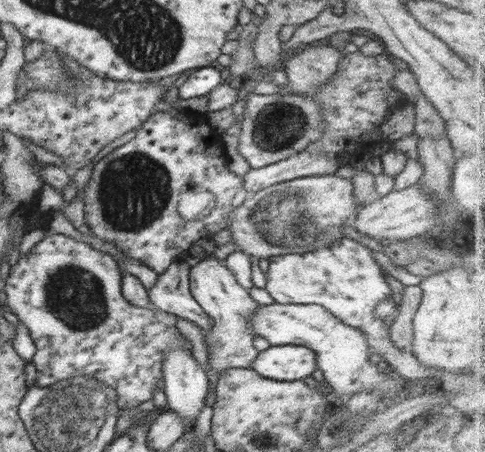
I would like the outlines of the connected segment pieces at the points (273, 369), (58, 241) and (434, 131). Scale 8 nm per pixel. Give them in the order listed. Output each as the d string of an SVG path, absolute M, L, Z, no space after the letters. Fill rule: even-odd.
M278 345L259 352L251 368L272 380L303 380L317 369L317 356L302 345Z
M57 235L46 236L44 241L38 244L37 249L20 255L19 258L18 264L14 264L14 269L12 270L11 275L6 278L6 288L3 290L3 299L4 304L10 308L11 312L14 313L19 318L19 321L30 331L30 337L32 337L32 341L34 341L34 344L36 345L36 353L29 364L32 369L37 371L37 378L35 380L37 382L36 386L45 387L58 381L86 375L104 381L109 387L114 388L117 392L116 404L120 411L134 409L136 406L144 402L153 400L154 391L163 388L164 381L162 365L165 354L172 347L184 345L189 349L191 348L190 341L186 340L176 328L176 320L178 316L160 311L153 307L140 308L130 305L122 295L122 269L120 269L116 260L114 260L114 258L108 253L98 251L91 245L78 241L72 237Z
M422 94L416 95L413 102L406 101L414 107L415 136L424 138L426 135L446 137L445 120L437 108Z

